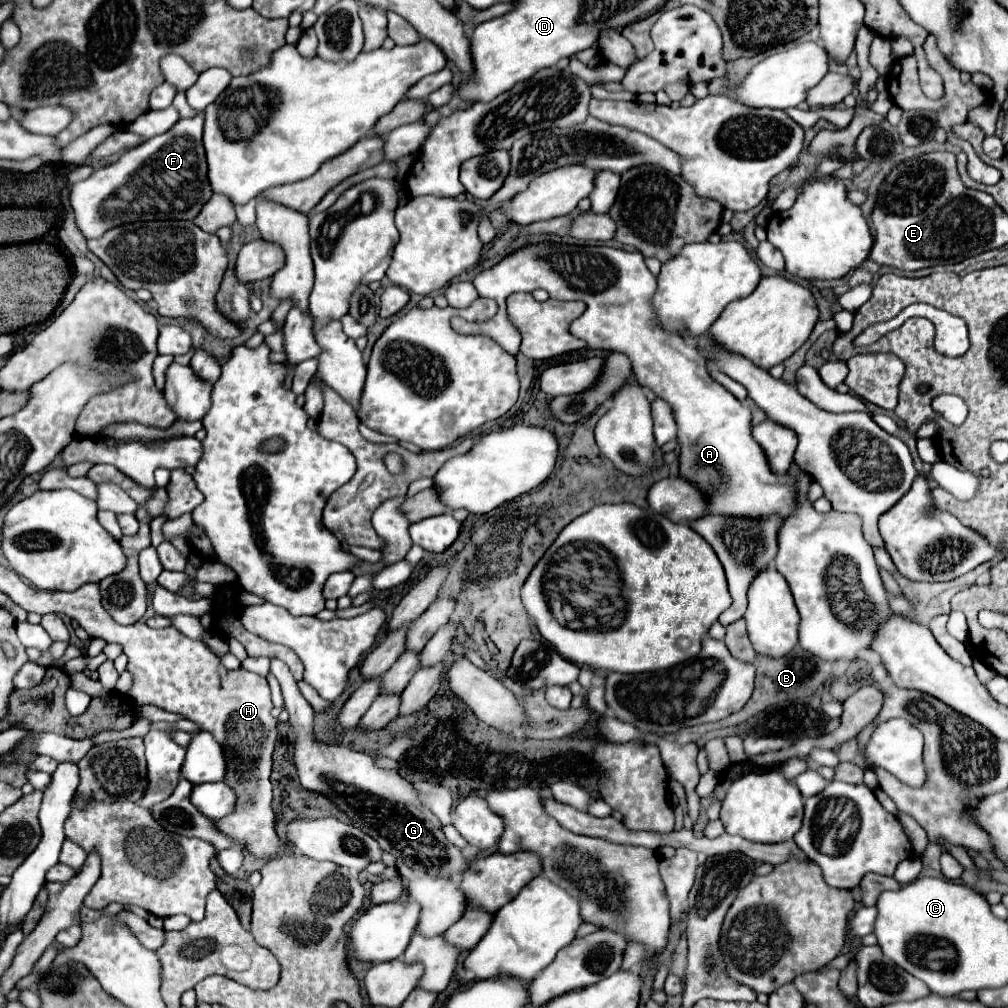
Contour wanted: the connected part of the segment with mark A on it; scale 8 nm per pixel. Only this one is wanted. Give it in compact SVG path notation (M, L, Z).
M539 242L511 252L493 268L479 272L473 284L483 298L497 300L499 312L489 322L459 328L459 332L491 336L509 354L519 352L521 334L507 316L507 296L543 288L555 300L583 300L587 310L573 320L571 332L585 340L589 348L625 352L635 366L637 382L673 406L681 444L679 472L707 494L711 500L709 514L761 520L769 514L787 518L793 512L793 480L789 474L777 476L771 472L765 454L751 436L751 410L709 376L707 360L695 346L657 324L657 314L651 306L657 280L645 266L641 252Z

